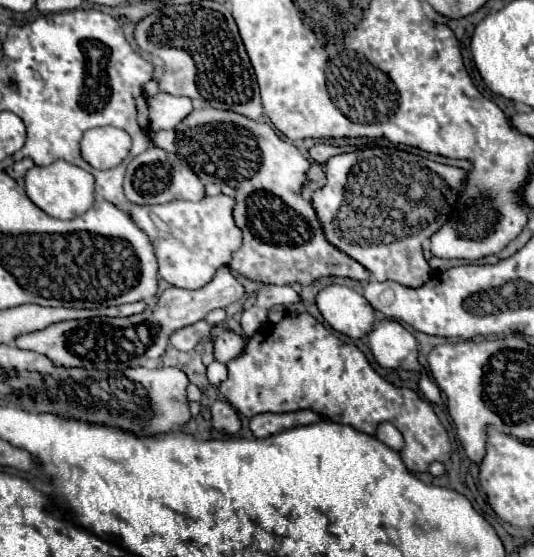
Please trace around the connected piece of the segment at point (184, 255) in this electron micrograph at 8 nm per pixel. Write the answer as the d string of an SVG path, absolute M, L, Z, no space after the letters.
M216 195L216 197L204 197L200 201L182 201L174 199L164 205L132 205L126 209L132 221L150 237L150 243L154 245L154 255L158 259L158 275L180 289L200 289L204 287L216 269L224 267L230 263L230 257L236 249L242 245L242 231L234 221L234 199L226 195Z

